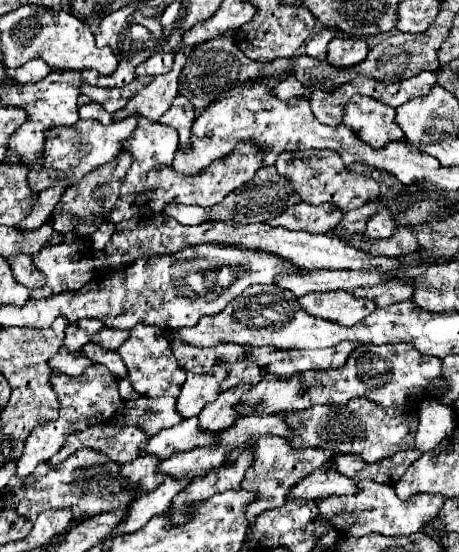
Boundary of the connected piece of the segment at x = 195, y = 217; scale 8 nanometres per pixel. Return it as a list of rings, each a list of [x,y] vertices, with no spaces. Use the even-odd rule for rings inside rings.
[[[167,204],[161,210],[161,214],[175,218],[181,224],[199,224],[199,222],[205,222],[209,218],[201,206],[179,206],[179,204]]]

